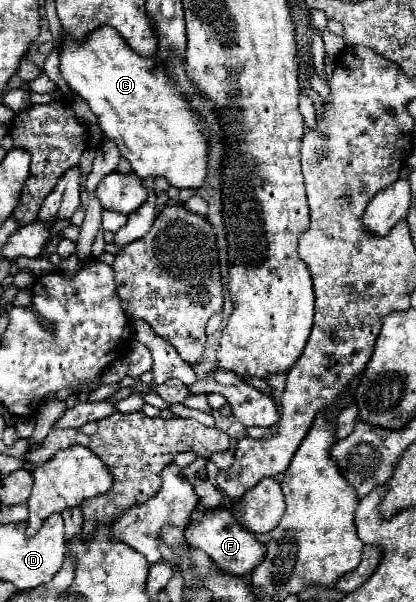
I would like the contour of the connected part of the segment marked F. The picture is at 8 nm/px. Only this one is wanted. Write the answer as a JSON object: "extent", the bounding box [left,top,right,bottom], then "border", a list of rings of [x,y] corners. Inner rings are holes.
{"extent":[185,508,265,576],"border":[[[221,508],[221,510],[215,510],[215,512],[207,512],[203,520],[199,520],[197,524],[189,526],[185,530],[185,542],[203,550],[215,564],[221,572],[227,572],[227,574],[235,574],[235,576],[241,576],[241,574],[247,574],[251,572],[263,558],[265,558],[265,544],[261,544],[255,534],[247,532],[247,528],[243,528],[227,508]]]}

